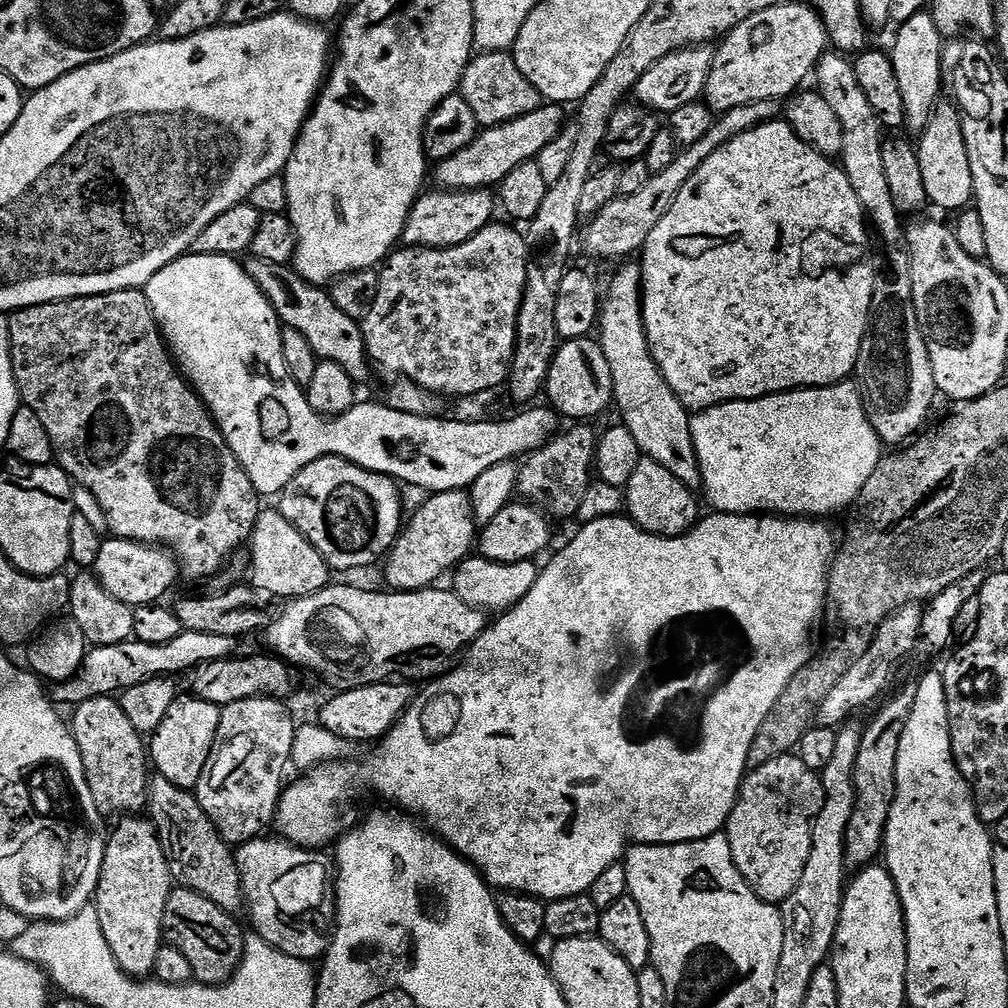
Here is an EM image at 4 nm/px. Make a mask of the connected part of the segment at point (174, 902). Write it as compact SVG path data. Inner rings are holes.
M173 887L166 902L164 935L171 947L182 950L182 955L190 962L193 977L199 983L213 986L226 984L240 968L246 932L236 925L236 919L233 913L214 906L210 898L188 888Z

